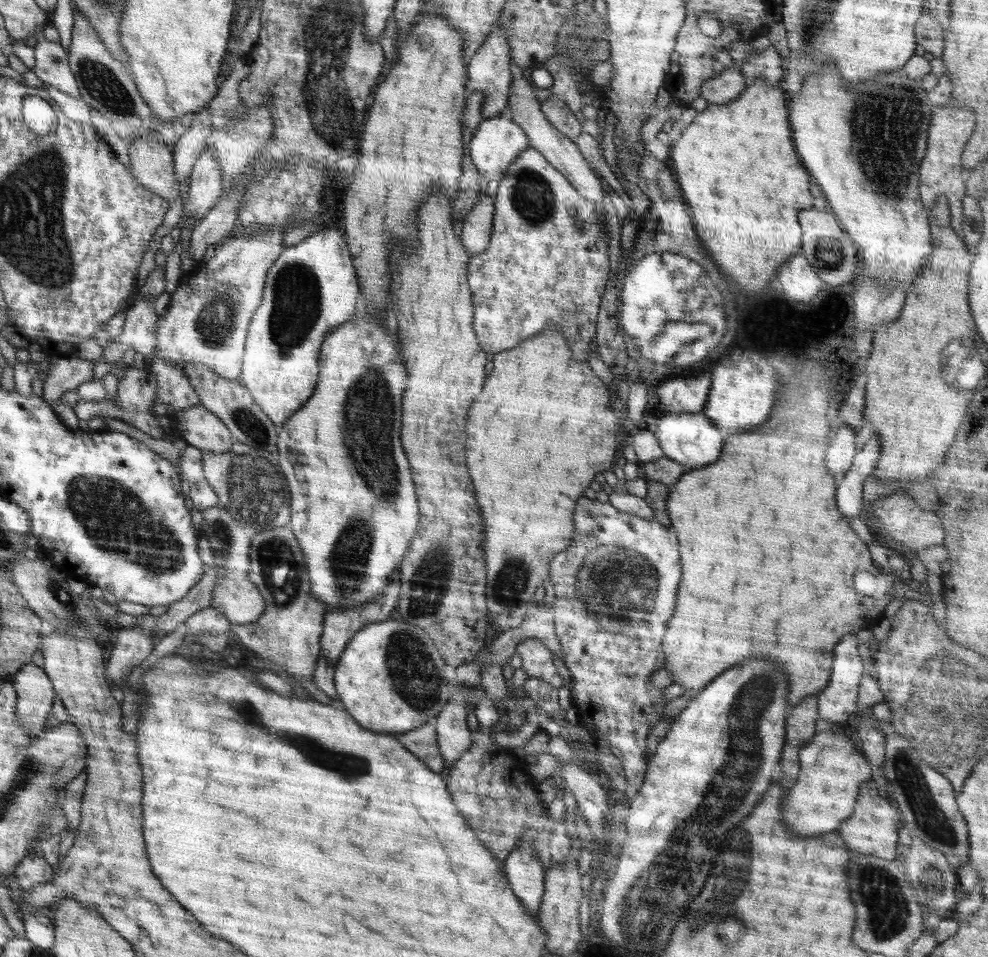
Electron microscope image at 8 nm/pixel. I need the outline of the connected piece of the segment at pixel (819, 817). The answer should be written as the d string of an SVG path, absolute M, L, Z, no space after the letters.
M835 727L832 731L816 733L799 752L800 772L794 782L788 786L784 798L782 818L786 826L802 836L816 836L832 832L840 822L850 818L853 813L860 784L870 782L874 776L873 766L856 749L849 739L850 733L844 727Z

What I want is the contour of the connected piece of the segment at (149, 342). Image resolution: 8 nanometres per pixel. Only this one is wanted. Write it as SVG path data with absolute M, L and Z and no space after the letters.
M146 298L134 302L128 308L122 332L108 346L103 347L101 361L115 363L127 350L135 350L145 358L155 358L157 350L157 320L154 303L156 298Z

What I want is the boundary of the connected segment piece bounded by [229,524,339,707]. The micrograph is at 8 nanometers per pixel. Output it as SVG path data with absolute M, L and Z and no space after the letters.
M287 524L258 531L251 540L249 557L247 578L263 596L265 609L253 623L230 623L229 631L243 643L245 651L270 660L272 666L279 668L280 674L306 688L320 704L338 707L338 699L330 698L314 685L326 608L311 593L306 557L291 527Z

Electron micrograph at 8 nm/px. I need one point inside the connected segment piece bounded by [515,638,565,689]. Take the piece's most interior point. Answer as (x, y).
(537, 661)

